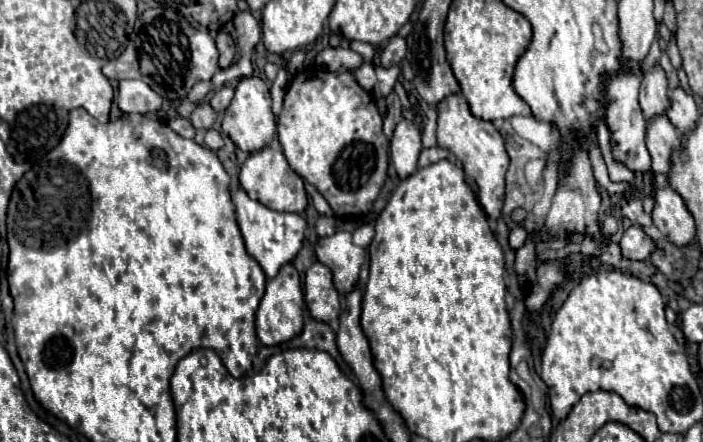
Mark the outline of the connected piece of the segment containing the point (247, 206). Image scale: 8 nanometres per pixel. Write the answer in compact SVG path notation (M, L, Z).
M242 188L232 192L232 202L236 206L236 220L238 220L238 226L240 226L248 254L260 264L260 268L264 270L264 274L268 278L276 276L276 272L284 264L288 264L298 254L298 250L302 248L306 220L300 214L274 212L274 210L266 208L264 204L250 200Z

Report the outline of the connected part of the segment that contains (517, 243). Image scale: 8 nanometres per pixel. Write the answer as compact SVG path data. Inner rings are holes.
M516 226L512 232L509 233L509 245L512 246L512 250L518 250L526 244L528 240L528 232L524 226Z

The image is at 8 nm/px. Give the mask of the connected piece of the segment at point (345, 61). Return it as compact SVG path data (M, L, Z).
M326 46L322 52L318 52L316 56L316 64L328 68L330 72L338 72L338 70L352 70L356 66L362 64L362 56L356 54L354 50L350 48L332 48L332 46Z

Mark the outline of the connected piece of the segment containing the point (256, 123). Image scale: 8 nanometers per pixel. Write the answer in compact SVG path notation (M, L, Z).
M258 76L240 78L234 98L222 118L222 132L228 134L230 140L244 152L262 150L264 146L268 146L272 142L272 138L276 134L276 118L270 110L270 104L272 104L270 90L262 78L258 78Z

